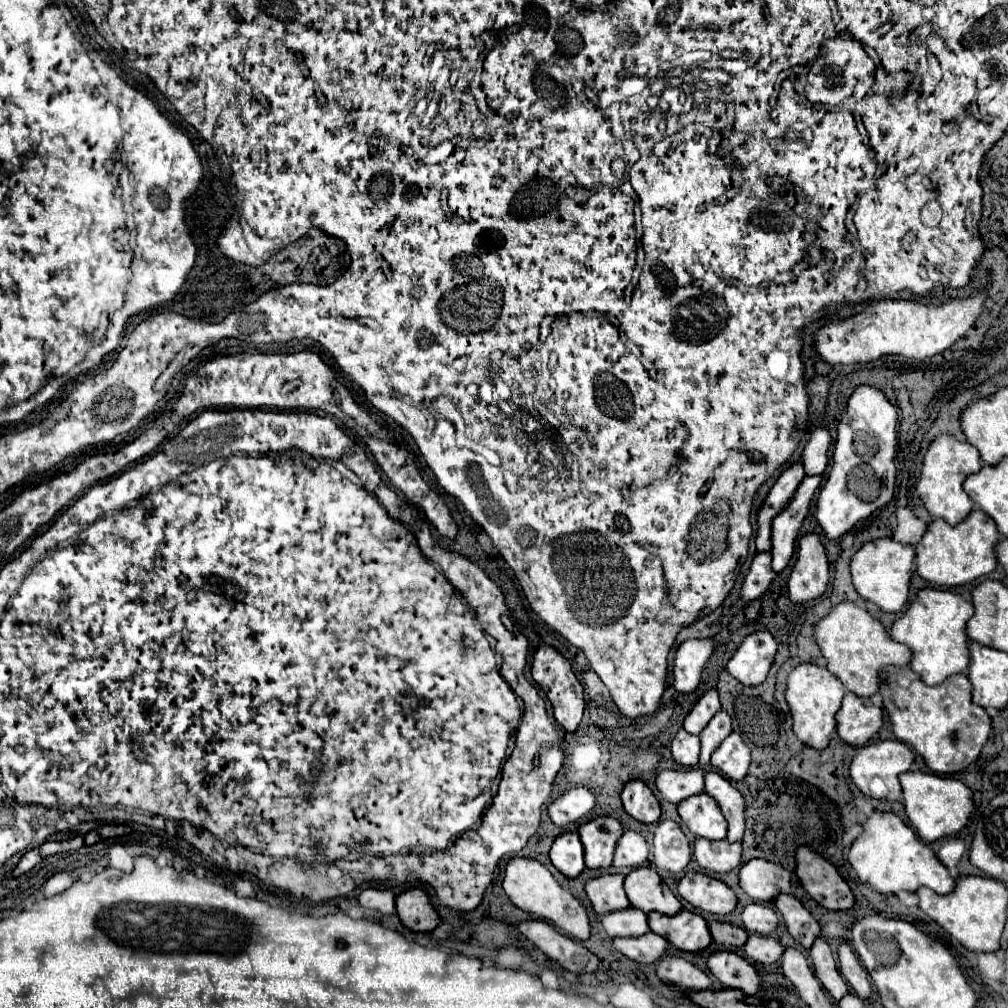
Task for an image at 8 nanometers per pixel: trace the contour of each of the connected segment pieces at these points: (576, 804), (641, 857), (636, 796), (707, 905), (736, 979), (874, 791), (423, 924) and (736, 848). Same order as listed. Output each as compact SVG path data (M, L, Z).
M578 786L558 796L550 806L548 814L556 826L568 826L584 818L596 808L596 796L588 786Z
M626 830L622 838L618 840L616 852L614 852L614 866L616 868L636 868L642 866L648 860L648 844L646 840L636 834L634 830Z
M630 780L624 786L622 802L624 802L624 810L638 822L652 824L652 822L656 822L660 818L658 800L654 798L652 790L640 780Z
M688 872L678 882L678 894L694 908L712 914L728 914L736 908L736 894L724 882L702 872Z
M716 952L708 958L710 972L724 984L724 988L736 988L746 996L762 992L762 980L756 968L734 952Z
M882 740L882 742L876 742L876 744L868 744L864 748L860 748L850 764L850 778L852 782L870 798L876 798L876 800L900 800L902 798L902 788L900 788L900 780L898 776L902 772L908 772L914 764L914 752L898 742L898 740Z
M408 890L400 894L396 898L396 914L400 922L414 932L432 932L440 924L424 890Z
M698 838L694 844L694 858L702 868L726 874L742 864L742 844L732 844L728 840L712 842Z

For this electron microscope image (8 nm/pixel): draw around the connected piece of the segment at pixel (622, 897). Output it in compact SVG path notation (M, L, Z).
M606 874L586 884L586 894L598 916L630 908L622 874Z

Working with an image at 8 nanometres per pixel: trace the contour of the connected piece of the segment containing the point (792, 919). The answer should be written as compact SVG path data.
M780 894L774 900L774 906L782 912L788 932L806 948L810 950L814 940L820 936L820 926L812 918L812 914L802 906L802 902L790 894Z

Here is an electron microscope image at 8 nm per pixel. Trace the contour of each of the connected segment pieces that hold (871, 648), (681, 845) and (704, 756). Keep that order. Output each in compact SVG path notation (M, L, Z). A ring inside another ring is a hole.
M840 602L826 618L822 618L814 626L814 634L816 634L818 646L822 648L824 658L828 660L826 668L846 686L848 692L852 692L856 696L874 696L874 694L878 694L880 684L882 684L882 678L880 678L882 668L886 668L886 666L906 666L906 664L910 664L910 658L912 658L912 650L908 646L894 642L890 638L890 634L886 632L886 628L880 624L880 620L874 618L872 614L868 614L866 610L858 608L854 602Z
M664 820L656 826L654 834L654 866L666 872L684 872L690 864L692 850L686 834L674 820Z
M720 710L720 714L716 714L716 718L712 718L712 722L700 732L700 740L702 740L702 752L700 752L700 764L708 764L712 752L722 744L722 740L732 732L732 720L728 716L726 710Z

